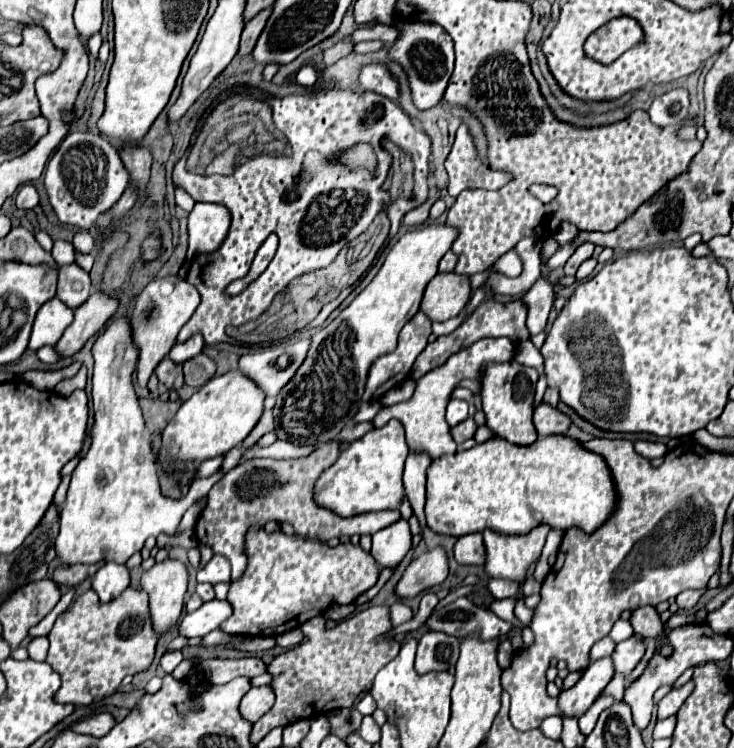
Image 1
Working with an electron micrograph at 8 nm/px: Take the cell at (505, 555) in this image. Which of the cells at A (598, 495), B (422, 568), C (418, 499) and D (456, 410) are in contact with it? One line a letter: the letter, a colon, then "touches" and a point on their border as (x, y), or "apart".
A: touches (516, 535)
B: apart
C: apart
D: apart

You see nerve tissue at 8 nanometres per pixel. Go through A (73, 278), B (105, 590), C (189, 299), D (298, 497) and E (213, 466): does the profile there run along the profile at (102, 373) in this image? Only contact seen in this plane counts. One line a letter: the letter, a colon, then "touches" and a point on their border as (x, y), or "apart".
A: apart
B: touches (115, 562)
C: touches (136, 348)
D: touches (215, 484)
E: touches (206, 477)

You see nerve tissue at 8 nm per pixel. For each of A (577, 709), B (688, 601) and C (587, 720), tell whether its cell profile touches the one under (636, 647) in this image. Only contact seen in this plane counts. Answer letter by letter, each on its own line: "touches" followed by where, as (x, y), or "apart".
A: touches (612, 663)
B: apart
C: apart

